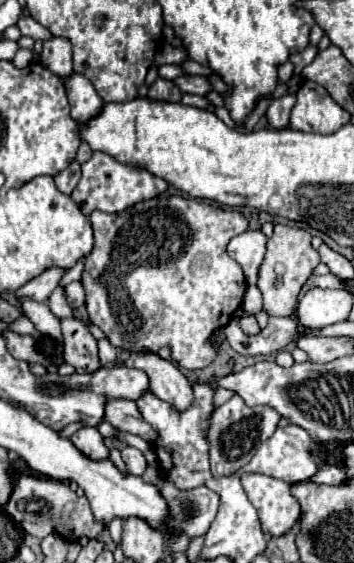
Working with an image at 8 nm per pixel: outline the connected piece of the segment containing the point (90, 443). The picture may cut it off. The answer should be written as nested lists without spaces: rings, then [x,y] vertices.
[[[80,428],[70,442],[82,450],[82,454],[86,454],[86,458],[94,458],[94,460],[102,460],[102,458],[110,458],[110,450],[104,444],[102,434],[96,428]]]

